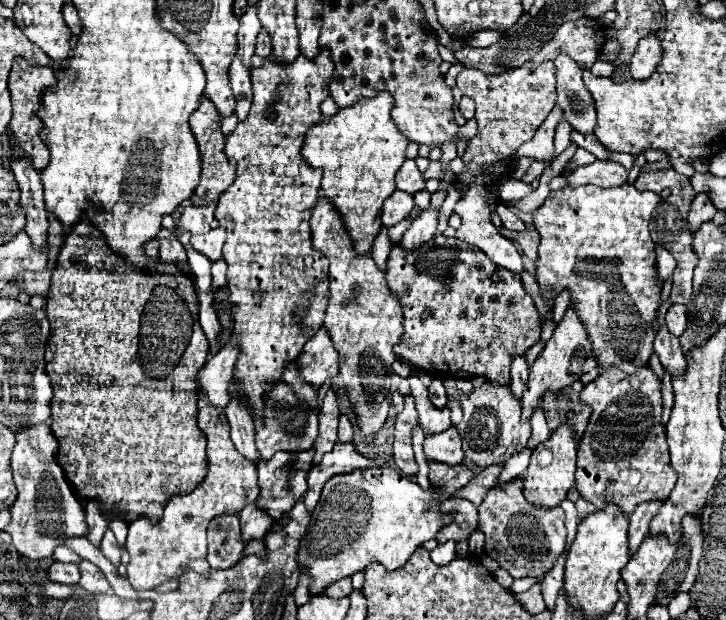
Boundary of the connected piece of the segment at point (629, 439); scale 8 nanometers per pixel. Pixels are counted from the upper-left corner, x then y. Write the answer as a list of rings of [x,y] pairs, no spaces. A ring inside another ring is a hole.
[[[610,367],[582,389],[580,399],[592,407],[592,415],[578,447],[578,493],[598,509],[614,503],[624,515],[630,515],[638,503],[666,501],[676,483],[676,471],[670,465],[666,433],[660,425],[662,393],[652,369],[642,367],[636,375],[624,375]]]

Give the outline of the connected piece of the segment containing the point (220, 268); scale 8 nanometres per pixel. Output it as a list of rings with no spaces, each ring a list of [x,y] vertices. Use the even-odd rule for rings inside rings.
[[[220,259],[212,265],[212,289],[216,291],[224,285],[226,285],[226,263],[224,263],[224,259]]]

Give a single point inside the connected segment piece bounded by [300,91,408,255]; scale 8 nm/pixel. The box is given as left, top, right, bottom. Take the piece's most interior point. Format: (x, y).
(359, 150)

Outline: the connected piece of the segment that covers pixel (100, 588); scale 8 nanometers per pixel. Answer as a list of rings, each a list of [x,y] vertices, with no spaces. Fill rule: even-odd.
[[[82,561],[80,565],[80,573],[82,573],[82,579],[80,579],[80,587],[86,589],[86,591],[92,591],[92,593],[108,593],[110,589],[110,583],[106,581],[104,573],[92,565],[90,561]]]

